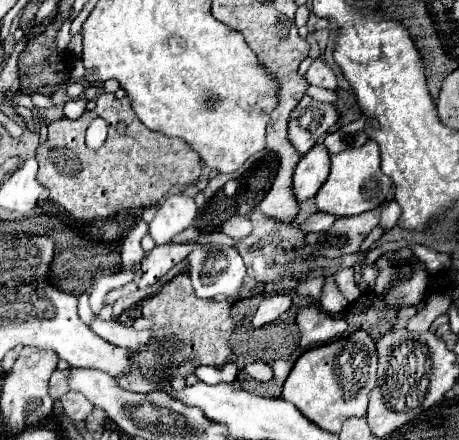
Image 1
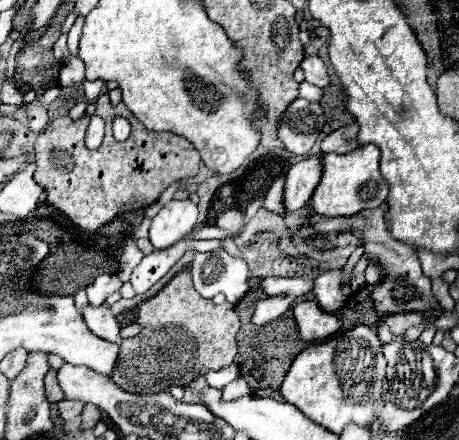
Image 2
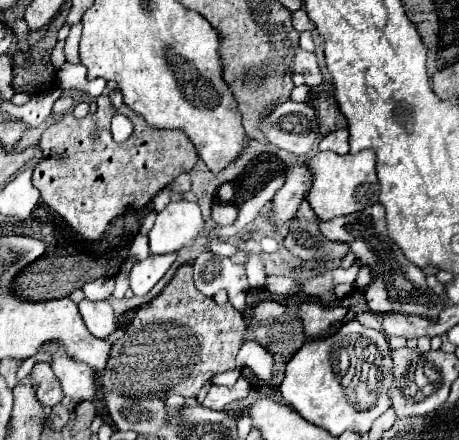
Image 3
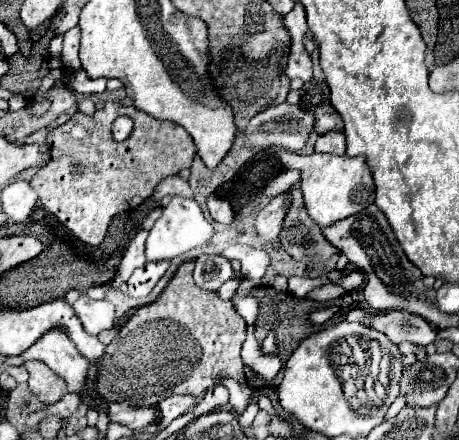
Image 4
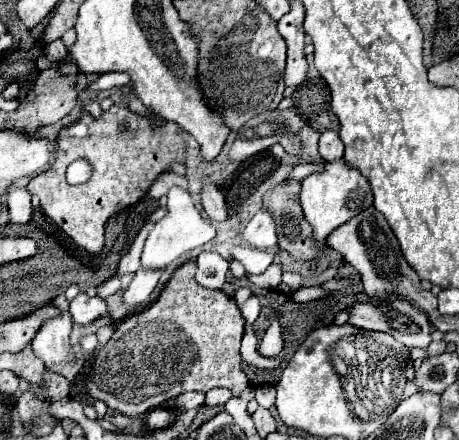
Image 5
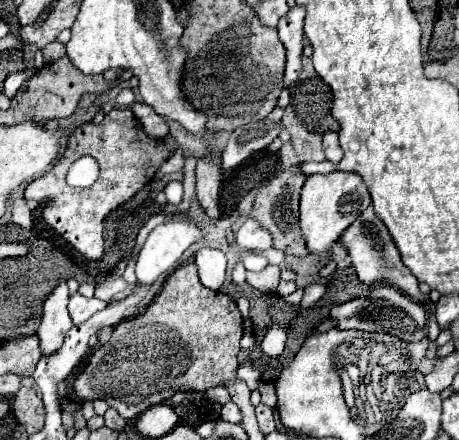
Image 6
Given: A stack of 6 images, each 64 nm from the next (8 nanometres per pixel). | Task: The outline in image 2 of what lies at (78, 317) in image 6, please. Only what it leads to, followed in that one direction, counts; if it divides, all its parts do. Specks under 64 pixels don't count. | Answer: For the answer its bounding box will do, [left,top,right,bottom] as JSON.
[84,306,122,344]

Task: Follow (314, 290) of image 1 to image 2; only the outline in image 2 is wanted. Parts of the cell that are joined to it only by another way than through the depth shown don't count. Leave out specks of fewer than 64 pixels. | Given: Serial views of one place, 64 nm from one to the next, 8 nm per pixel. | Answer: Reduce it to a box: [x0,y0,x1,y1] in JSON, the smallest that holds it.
[262,278,314,300]

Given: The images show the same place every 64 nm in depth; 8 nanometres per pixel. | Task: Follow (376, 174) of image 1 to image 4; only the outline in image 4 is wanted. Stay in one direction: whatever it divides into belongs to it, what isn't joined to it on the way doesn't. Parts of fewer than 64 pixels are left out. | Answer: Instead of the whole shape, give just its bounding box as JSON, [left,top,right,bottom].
[280,152,374,228]

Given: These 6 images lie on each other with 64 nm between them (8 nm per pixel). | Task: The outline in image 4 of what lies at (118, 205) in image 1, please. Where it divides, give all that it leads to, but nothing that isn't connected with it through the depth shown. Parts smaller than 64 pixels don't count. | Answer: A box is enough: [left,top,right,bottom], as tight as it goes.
[30,100,196,246]

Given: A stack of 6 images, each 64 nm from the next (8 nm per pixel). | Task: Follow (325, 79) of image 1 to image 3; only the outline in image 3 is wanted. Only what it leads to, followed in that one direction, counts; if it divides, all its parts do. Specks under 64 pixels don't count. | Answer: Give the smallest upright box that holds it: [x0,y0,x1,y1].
[292,48,324,86]

